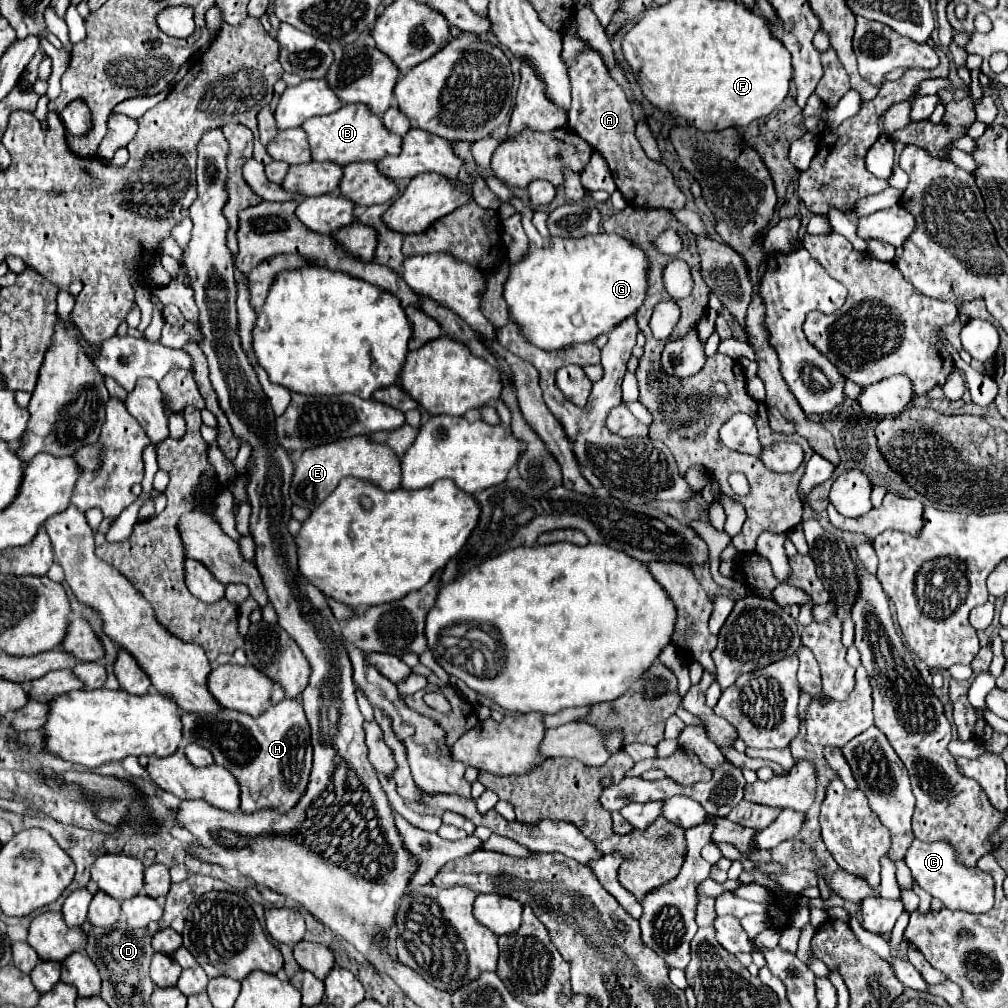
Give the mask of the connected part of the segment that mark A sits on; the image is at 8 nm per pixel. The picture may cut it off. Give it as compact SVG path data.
M583 40L583 46L585 48L575 56L575 62L567 66L573 98L567 126L571 126L571 130L575 130L575 134L579 134L583 140L591 142L595 150L605 158L615 178L617 190L623 194L629 206L667 210L685 208L685 194L675 184L671 170L663 162L647 158L641 144L637 142L631 104L623 88L611 78L597 50L587 40Z

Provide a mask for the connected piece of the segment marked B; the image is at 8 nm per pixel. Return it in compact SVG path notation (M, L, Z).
M345 104L333 114L309 118L301 128L309 136L313 160L339 162L341 166L351 164L351 162L359 162L359 160L379 162L385 156L399 154L401 144L403 144L403 138L397 136L395 132L387 130L385 124L381 122L381 116L373 114L367 104Z

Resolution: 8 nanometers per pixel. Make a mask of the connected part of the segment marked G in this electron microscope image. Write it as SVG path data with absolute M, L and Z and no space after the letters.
M496 177L487 178L487 185L501 200L512 205L522 218L522 225L531 240L529 256L511 268L509 280L505 284L505 300L509 304L509 314L515 324L521 326L523 336L543 348L543 350L559 350L573 342L593 342L597 336L611 332L619 322L627 316L633 316L637 308L647 298L647 280L649 280L649 260L647 254L635 244L627 242L619 234L591 234L585 238L541 238L533 228L534 211L517 197Z

